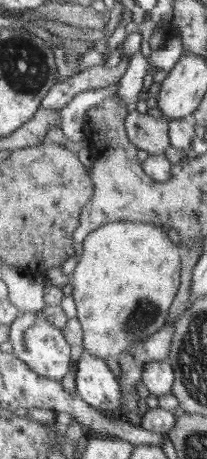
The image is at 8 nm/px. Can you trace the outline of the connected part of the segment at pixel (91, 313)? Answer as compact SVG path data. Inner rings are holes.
M114 222L88 235L72 283L77 317L84 329L84 353L118 360L140 339L158 333L167 323L182 283L182 252L162 227Z

